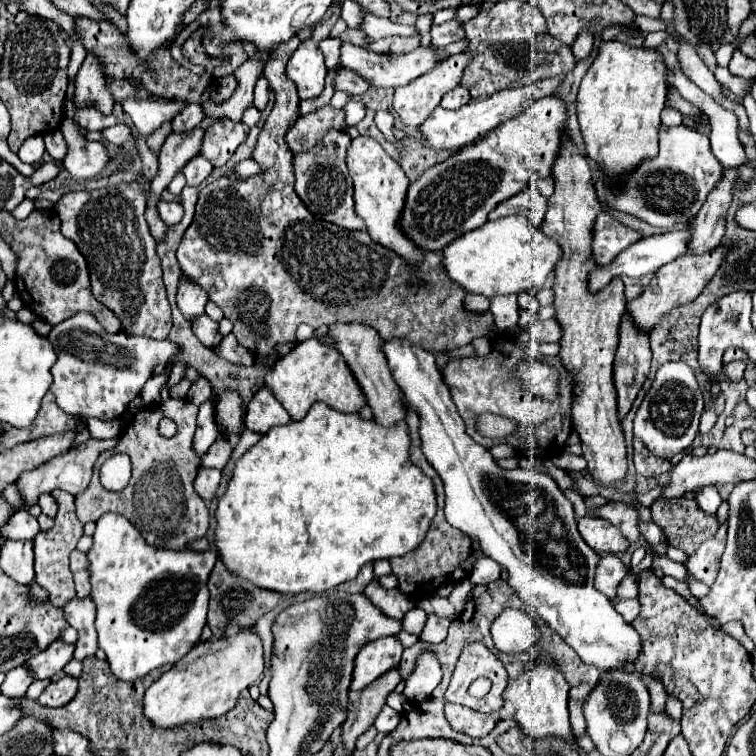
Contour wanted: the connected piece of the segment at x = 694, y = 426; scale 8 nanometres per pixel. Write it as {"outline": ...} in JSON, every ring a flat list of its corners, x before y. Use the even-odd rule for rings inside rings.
{"outline":[[665,362,659,366,641,406,637,408,633,418,633,432,655,456,669,460,677,452,683,452,691,446,697,436,703,410,705,402,693,370,685,362]]}

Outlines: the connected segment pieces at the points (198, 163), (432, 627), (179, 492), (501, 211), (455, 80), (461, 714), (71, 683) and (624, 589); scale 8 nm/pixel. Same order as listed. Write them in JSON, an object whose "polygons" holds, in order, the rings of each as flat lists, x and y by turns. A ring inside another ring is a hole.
{"polygons":[[[199,154,199,156,193,156,181,168,181,174,185,176,185,180,187,180,189,186,199,186,211,174,211,170,213,170,213,164,209,164,209,160,201,158,201,154]],[[429,614,427,624,425,624,423,632,421,632,421,640,423,640,423,642,429,642,429,644,439,644,439,642,443,642,443,640,447,638,447,628,449,628,449,624,451,624,451,620,439,618,439,616,435,616,435,614]],[[169,398,161,404,141,408,133,416,129,426,125,426,125,430,117,440,117,446,113,448,113,452,125,452,131,458,133,476,127,488,119,492,109,492,101,486,99,466,103,464,103,458,109,458,109,452,99,454,93,466,93,478,89,486,75,496,77,518,83,524,97,522,105,512,121,514,129,522,133,518,133,524,141,532,141,536,151,546,157,546,157,548,181,550,181,548,187,548,191,540,203,538,209,528,209,508,193,488,197,468,201,466,201,458,193,454,195,430,197,430,197,406,193,406,193,402,189,402,187,398,179,398,179,400],[161,418,171,418,177,422,179,430,173,438,163,438,159,434],[159,534,163,534,163,540,159,540]],[[537,190,537,198,531,198,527,192,519,192,513,198,501,202,495,210,491,210,489,220,497,220,503,216,511,216,511,214,519,214,523,218,527,218,535,228,541,226,543,216,547,212,547,198,539,194]],[[461,52,461,54,449,56,447,60,439,62,429,74,423,74,421,78,413,80,409,86,397,88,395,90,395,98,393,98,393,108,399,114,403,126,417,126,419,122,423,122,439,106,439,100,443,98,443,94,453,90,459,84,461,74,463,74,463,70,465,70,465,66,469,62,471,62,471,54,469,52]],[[505,700,503,710,497,714,481,714,481,712,475,712,471,708,465,708,459,704,445,704,445,718,447,718,449,726,455,732,465,732,473,738,487,736,499,720,513,718,513,714,515,714,515,710,509,700]],[[65,676,59,682,51,682,45,688,45,692,39,696,39,704,59,708,59,706,65,706,67,702,71,702,75,694,77,694,77,680,71,676]],[[627,574,621,580,621,586,617,588,615,600,621,600,621,598,637,598,637,576,635,574]]]}

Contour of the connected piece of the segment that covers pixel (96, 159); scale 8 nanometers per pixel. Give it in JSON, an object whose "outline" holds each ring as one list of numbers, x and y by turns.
{"outline":[[64,119,61,123,61,132,67,142,67,154,63,158,63,168,69,172,69,176,77,180,85,180,105,170,109,162,109,154,100,142,91,142,82,138,78,129,79,124,73,120]]}

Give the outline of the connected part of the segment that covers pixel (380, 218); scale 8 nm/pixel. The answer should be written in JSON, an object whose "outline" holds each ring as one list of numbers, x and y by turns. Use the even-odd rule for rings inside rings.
{"outline":[[357,136,351,140,351,146,347,150,347,168,355,184,355,212,365,220,369,236,375,242,401,254,413,266,415,262,421,262,423,250,417,248,409,238,405,238,405,234,397,226,401,218,401,210,405,206,405,194,409,186,409,178,405,176,399,162,393,160,377,140,369,136]]}

